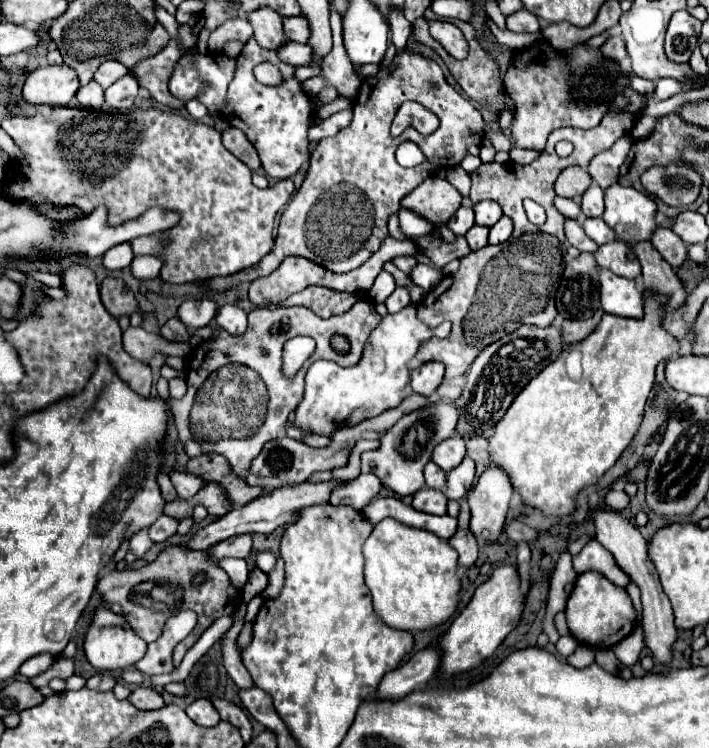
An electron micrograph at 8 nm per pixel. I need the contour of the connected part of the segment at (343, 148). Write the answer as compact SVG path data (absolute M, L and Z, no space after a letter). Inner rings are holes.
M403 50L395 54L393 64L387 70L381 70L374 77L365 78L362 83L375 83L373 85L362 84L359 94L355 98L353 104L353 120L347 128L343 128L339 134L335 134L333 138L323 138L319 142L319 146L313 150L311 154L311 166L307 170L307 176L301 184L301 188L297 190L297 194L289 200L281 222L279 222L279 234L275 240L275 248L271 250L271 254L267 254L255 268L247 268L241 270L233 276L227 278L211 278L211 292L223 292L239 282L253 282L261 276L269 276L287 256L303 256L331 272L351 272L353 268L359 268L365 260L371 258L371 254L375 254L375 250L381 248L383 244L383 236L387 236L387 218L395 212L399 212L401 208L401 200L403 196L407 196L413 188L417 188L417 184L421 184L425 178L435 176L437 168L449 168L449 166L457 166L467 154L479 156L479 148L483 142L483 118L479 114L479 110L461 94L457 94L443 78L441 68L437 66L437 62L423 58L421 54ZM405 100L415 100L421 102L424 107L429 108L441 120L441 126L429 134L423 136L413 127L406 129L400 136L393 138L389 128L391 128L391 120L397 112L397 108L405 102ZM401 142L415 142L421 152L425 154L425 162L415 166L415 168L401 168L395 160L395 150ZM347 184L359 188L359 190L347 190Z

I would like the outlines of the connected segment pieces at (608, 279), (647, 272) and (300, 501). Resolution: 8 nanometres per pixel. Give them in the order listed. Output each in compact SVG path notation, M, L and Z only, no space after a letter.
M599 268L599 298L603 312L623 318L643 316L643 292L637 284L605 268Z
M643 240L635 246L631 246L641 262L641 276L647 292L653 294L663 294L669 298L667 310L671 308L681 308L687 294L683 290L681 280L673 272L673 268L661 258L661 254L653 248L649 240Z
M331 480L331 482L319 482L319 484L313 484L313 482L303 482L303 484L297 484L297 486L281 486L277 488L275 492L265 492L263 496L251 500L249 504L245 506L235 506L231 512L227 512L225 516L221 516L219 520L207 524L205 528L201 528L199 532L195 532L193 538L189 538L187 542L183 542L181 546L183 548L189 548L189 550L207 550L211 548L213 544L221 542L221 540L227 540L231 536L237 536L237 534L255 534L255 532L261 532L261 534L269 534L273 532L275 528L279 526L285 526L285 524L291 524L291 520L297 518L297 512L305 506L311 506L311 504L327 504L329 502L329 494L331 490L337 486L339 482L337 480Z

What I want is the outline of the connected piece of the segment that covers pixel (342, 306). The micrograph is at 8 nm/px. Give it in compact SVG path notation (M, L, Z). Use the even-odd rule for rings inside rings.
M309 286L303 292L291 294L287 300L279 302L277 306L305 306L311 308L321 318L331 318L335 314L347 312L359 298L349 292L335 292L323 286Z

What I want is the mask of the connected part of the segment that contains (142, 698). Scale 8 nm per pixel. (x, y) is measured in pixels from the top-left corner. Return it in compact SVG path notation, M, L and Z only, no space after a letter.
M139 686L131 692L129 696L129 702L139 708L139 710L159 710L165 706L163 698L159 692L155 692L153 688L147 688L147 686Z

